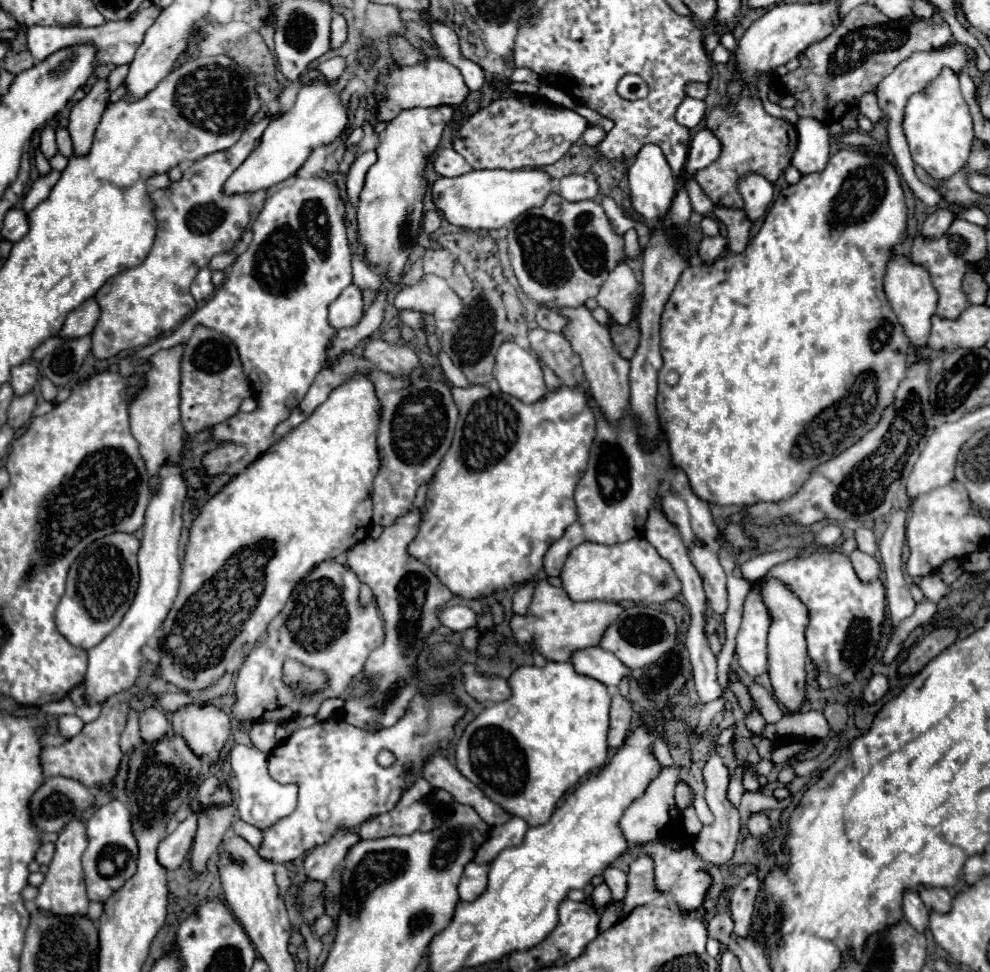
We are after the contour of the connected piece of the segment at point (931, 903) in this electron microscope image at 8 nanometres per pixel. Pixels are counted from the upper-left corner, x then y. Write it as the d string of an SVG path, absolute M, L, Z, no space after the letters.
M919 888L919 896L933 912L947 914L951 910L951 894L945 888Z

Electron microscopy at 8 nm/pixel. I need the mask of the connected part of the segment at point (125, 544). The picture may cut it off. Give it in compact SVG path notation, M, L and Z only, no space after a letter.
M115 532L89 544L73 562L67 576L67 590L61 598L55 622L57 630L79 648L97 646L125 616L131 606L139 582L137 570L139 540L133 534Z

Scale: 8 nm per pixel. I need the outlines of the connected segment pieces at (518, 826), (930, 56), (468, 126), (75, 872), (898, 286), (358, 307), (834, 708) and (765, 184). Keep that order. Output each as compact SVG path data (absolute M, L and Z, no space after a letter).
M513 816L507 824L493 826L487 842L477 850L475 862L477 864L493 862L501 850L505 850L509 846L519 846L523 842L523 836L525 836L527 828L529 826L525 824L525 820L521 820L517 816Z
M951 46L947 50L931 50L931 52L917 52L913 54L909 60L901 62L889 76L885 76L879 84L877 84L877 102L879 108L883 112L883 118L887 120L887 138L889 138L889 146L895 154L895 162L897 168L901 172L901 176L905 178L905 182L909 184L909 188L913 190L913 194L925 204L925 206L939 206L941 204L941 194L937 194L933 188L929 188L927 184L921 184L921 180L917 180L915 170L913 170L913 160L909 154L909 146L903 134L903 110L905 104L909 100L909 96L913 92L921 92L921 88L925 88L925 84L929 84L929 80L937 78L937 72L941 72L941 68L953 68L953 72L961 72L961 68L967 64L967 56L963 52L961 46Z
M511 96L493 100L489 106L475 112L453 138L453 148L475 168L543 168L557 162L575 142L581 140L583 132L591 122L579 116L575 110L547 104L541 96Z
M73 818L55 842L55 856L45 874L45 882L39 886L39 896L35 898L37 908L43 914L53 916L85 916L89 900L85 896L85 882L81 876L81 856L85 852L85 824L79 818Z
M895 254L893 260L887 266L887 274L885 274L885 294L887 300L891 304L891 308L895 310L899 324L903 326L905 336L909 338L909 344L915 350L921 350L927 346L927 338L929 338L929 330L931 330L931 318L937 310L937 290L933 288L933 284L929 284L929 274L923 266L913 264L909 258Z
M349 284L339 294L339 298L329 306L329 322L337 330L341 330L357 324L361 316L363 316L363 292L359 286Z
M827 704L827 706L823 708L823 714L825 714L825 718L829 718L829 724L831 724L831 728L833 728L837 734L841 734L841 732L845 730L845 726L847 726L847 718L849 718L845 706Z
M745 176L745 180L741 180L741 196L745 200L743 210L747 218L755 222L773 202L773 184L763 176Z

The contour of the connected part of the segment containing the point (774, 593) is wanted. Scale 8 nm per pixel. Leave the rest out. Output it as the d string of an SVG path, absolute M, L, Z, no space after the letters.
M763 578L759 582L759 592L771 614L769 676L771 676L773 692L777 702L781 702L789 710L797 710L805 700L805 658L807 658L805 628L809 624L809 612L803 606L803 602L793 594L793 590L777 578Z

